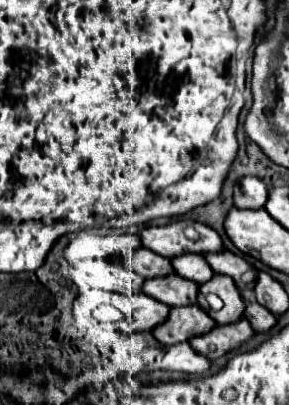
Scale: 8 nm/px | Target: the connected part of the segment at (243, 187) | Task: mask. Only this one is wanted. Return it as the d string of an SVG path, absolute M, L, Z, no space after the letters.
M242 176L234 186L234 206L262 208L266 204L266 184L258 176Z

